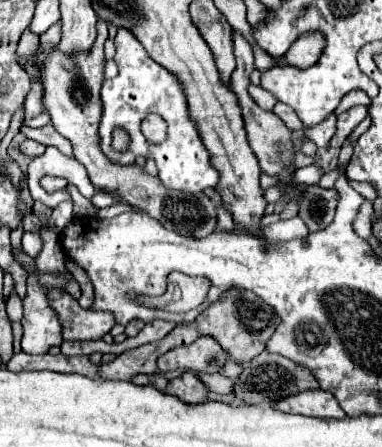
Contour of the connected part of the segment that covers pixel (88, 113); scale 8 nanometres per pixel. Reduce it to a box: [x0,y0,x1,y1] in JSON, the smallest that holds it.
[23,23,217,237]

